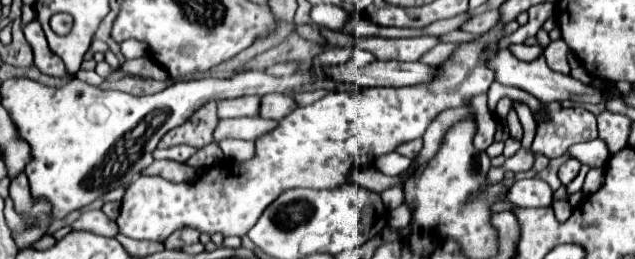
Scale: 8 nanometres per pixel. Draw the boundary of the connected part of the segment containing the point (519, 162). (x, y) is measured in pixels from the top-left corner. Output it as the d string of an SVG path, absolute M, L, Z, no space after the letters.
M521 147L513 157L509 157L505 161L505 169L513 171L513 173L519 173L519 171L529 171L534 164L534 153L531 149L525 149Z

